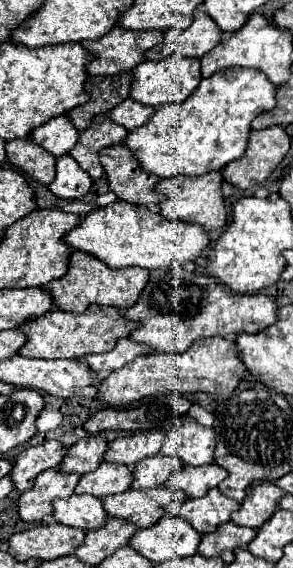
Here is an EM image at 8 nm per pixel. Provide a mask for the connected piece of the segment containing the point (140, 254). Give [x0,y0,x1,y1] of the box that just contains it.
[65,201,211,269]

